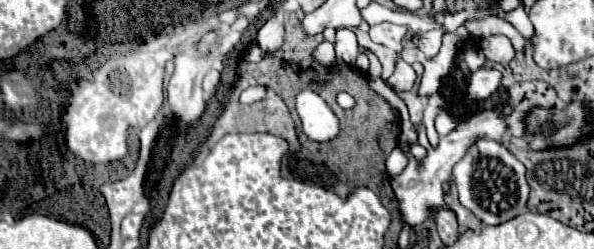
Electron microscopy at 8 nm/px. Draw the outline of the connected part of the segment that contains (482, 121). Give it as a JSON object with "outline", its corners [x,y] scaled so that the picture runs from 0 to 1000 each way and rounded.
{"outline":[[[842,442],[842,450],[811,450],[805,466],[795,466],[781,498],[774,498],[771,514],[764,514],[754,546],[741,554],[737,586],[724,586],[724,570],[717,562],[717,546],[704,546],[704,578],[717,594],[714,643],[700,643],[690,618],[690,586],[687,578],[673,578],[673,602],[687,635],[687,667],[677,683],[677,699],[670,699],[667,715],[660,715],[660,755],[663,755],[663,779],[667,779],[670,811],[673,811],[677,884],[684,900],[700,908],[704,892],[717,892],[724,867],[724,835],[731,827],[754,835],[747,811],[747,795],[744,795],[744,779],[747,779],[744,739],[758,723],[764,659],[785,618],[785,602],[798,570],[798,554],[811,546],[811,554],[825,554],[825,562],[842,562],[845,538],[852,530],[848,466],[852,466],[848,442]]]}

